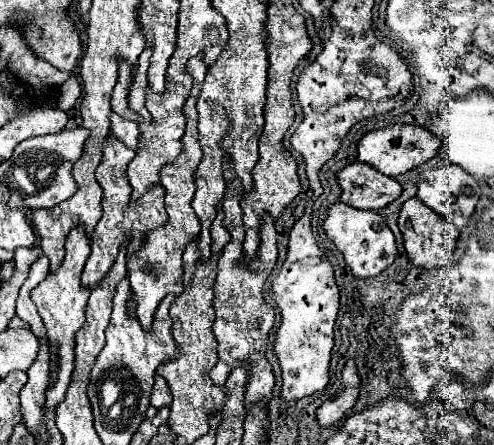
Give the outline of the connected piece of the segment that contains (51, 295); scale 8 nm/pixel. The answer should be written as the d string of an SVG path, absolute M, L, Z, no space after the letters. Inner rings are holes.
M76 226L66 240L66 256L62 260L62 264L50 272L34 290L32 290L32 302L38 308L38 314L42 316L44 324L46 324L46 336L48 340L54 344L54 352L58 354L58 380L52 388L46 390L46 406L48 408L56 408L64 394L66 388L70 384L70 374L74 370L74 336L80 330L80 326L84 324L84 310L86 310L86 300L90 296L90 290L84 288L80 284L80 274L82 268L88 260L90 254L90 238L84 232L84 226Z

